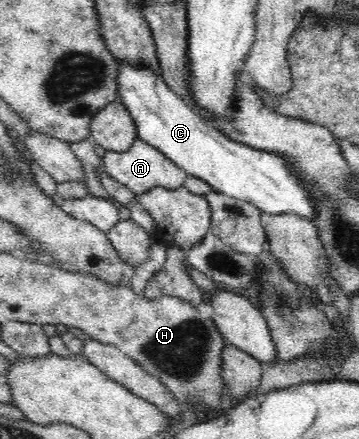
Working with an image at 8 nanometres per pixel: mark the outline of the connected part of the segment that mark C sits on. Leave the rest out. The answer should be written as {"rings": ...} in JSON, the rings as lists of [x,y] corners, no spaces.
{"rings":[[[117,60],[120,67],[118,101],[128,110],[130,117],[134,120],[137,135],[142,141],[158,149],[189,176],[204,180],[214,192],[223,193],[240,201],[247,201],[266,214],[296,214],[314,223],[319,213],[316,210],[316,204],[306,192],[304,184],[298,180],[298,176],[290,170],[288,160],[282,154],[252,148],[228,138],[214,125],[210,125],[196,109],[188,106],[186,100],[182,100],[178,94],[174,93],[172,88],[166,84],[161,73],[155,73],[142,64],[132,65],[124,60]]]}

